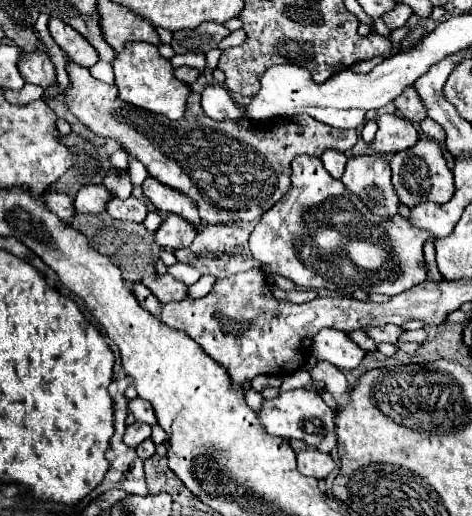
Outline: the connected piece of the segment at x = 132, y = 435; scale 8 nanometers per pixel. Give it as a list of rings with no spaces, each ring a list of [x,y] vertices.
[[[135,421],[133,425],[127,425],[127,431],[125,431],[123,441],[125,441],[129,447],[137,447],[141,441],[145,441],[145,439],[149,439],[149,437],[151,437],[151,425]]]

